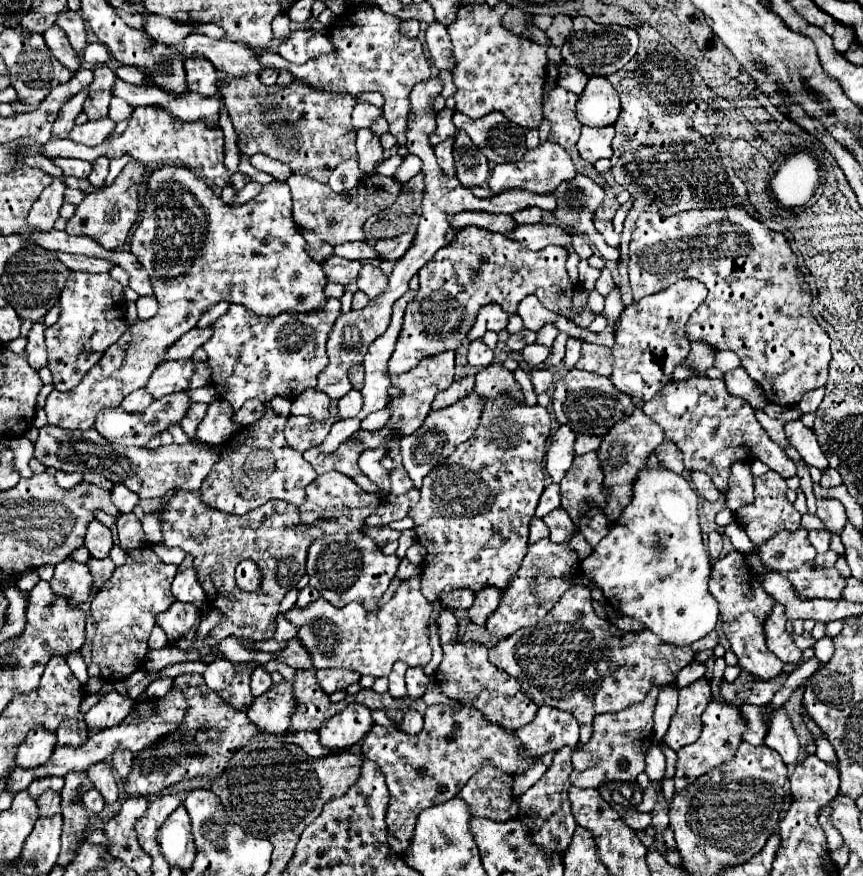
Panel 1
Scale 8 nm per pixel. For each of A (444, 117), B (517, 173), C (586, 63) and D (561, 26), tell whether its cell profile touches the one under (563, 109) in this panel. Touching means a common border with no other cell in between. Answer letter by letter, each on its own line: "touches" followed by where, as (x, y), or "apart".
A: apart
B: touches (557, 143)
C: apart
D: apart

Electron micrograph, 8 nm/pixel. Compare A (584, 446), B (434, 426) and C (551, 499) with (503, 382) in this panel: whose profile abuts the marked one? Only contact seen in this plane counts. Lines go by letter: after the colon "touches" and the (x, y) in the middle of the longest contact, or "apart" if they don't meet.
A: apart
B: touches (479, 393)
C: apart

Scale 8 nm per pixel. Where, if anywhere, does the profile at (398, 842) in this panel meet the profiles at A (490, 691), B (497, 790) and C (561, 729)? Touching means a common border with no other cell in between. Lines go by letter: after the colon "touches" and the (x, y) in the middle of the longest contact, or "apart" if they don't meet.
A: touches (487, 719)
B: touches (482, 768)
C: touches (525, 745)

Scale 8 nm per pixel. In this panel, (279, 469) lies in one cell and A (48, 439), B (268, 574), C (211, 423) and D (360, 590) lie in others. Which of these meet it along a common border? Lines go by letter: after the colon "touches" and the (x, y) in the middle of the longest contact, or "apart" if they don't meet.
A: touches (209, 469)
B: touches (246, 512)
C: touches (229, 438)
D: touches (305, 491)

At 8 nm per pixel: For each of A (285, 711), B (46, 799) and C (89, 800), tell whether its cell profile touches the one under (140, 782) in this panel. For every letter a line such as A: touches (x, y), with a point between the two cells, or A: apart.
A: touches (253, 721)
B: apart
C: apart

